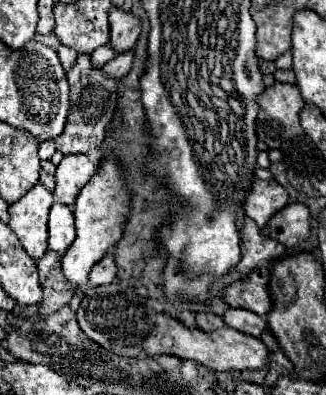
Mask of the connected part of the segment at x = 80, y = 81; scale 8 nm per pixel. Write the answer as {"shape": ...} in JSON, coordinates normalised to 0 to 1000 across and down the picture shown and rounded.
{"shape":[[[273,139],[236,144],[230,170],[206,185],[206,205],[218,220],[218,276],[206,291],[199,332],[169,352],[175,382],[212,392],[212,387],[273,387],[285,377],[310,377],[322,352],[322,327],[353,286],[365,210],[353,200],[322,195],[310,175],[291,175],[273,159]]]}

